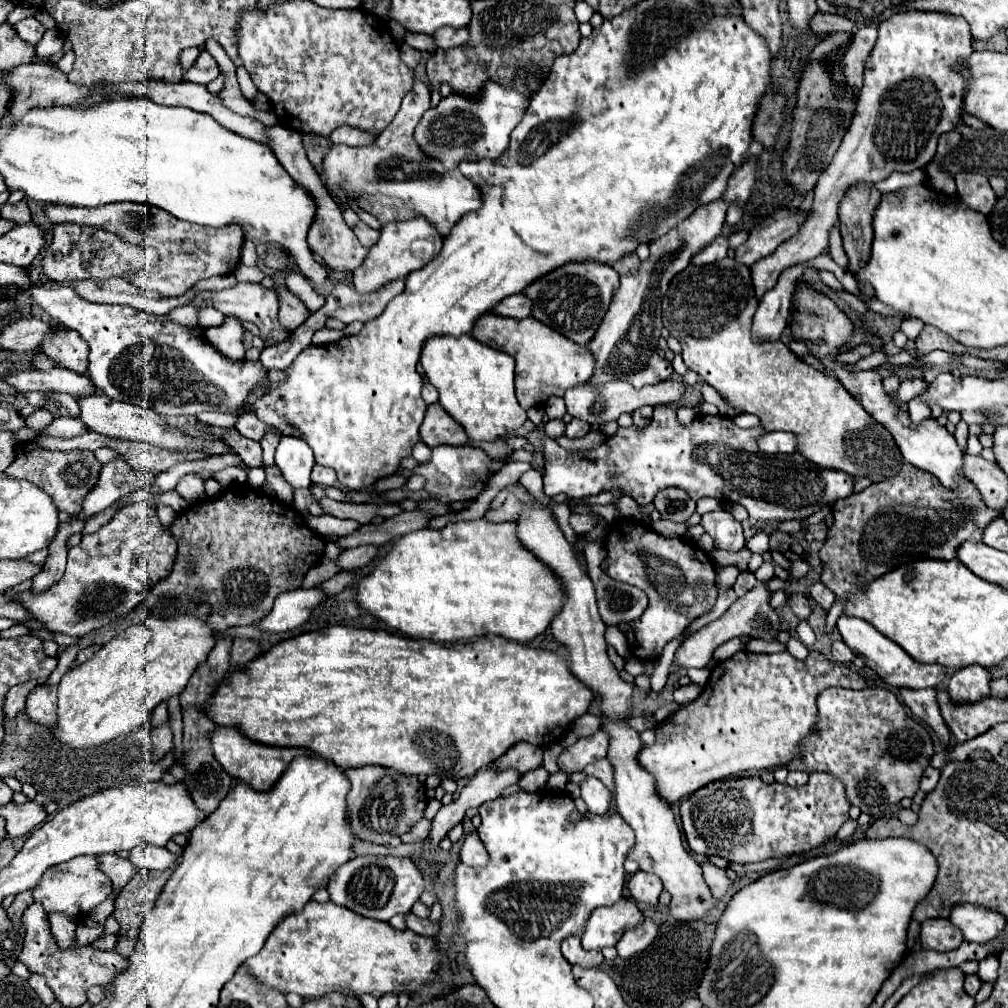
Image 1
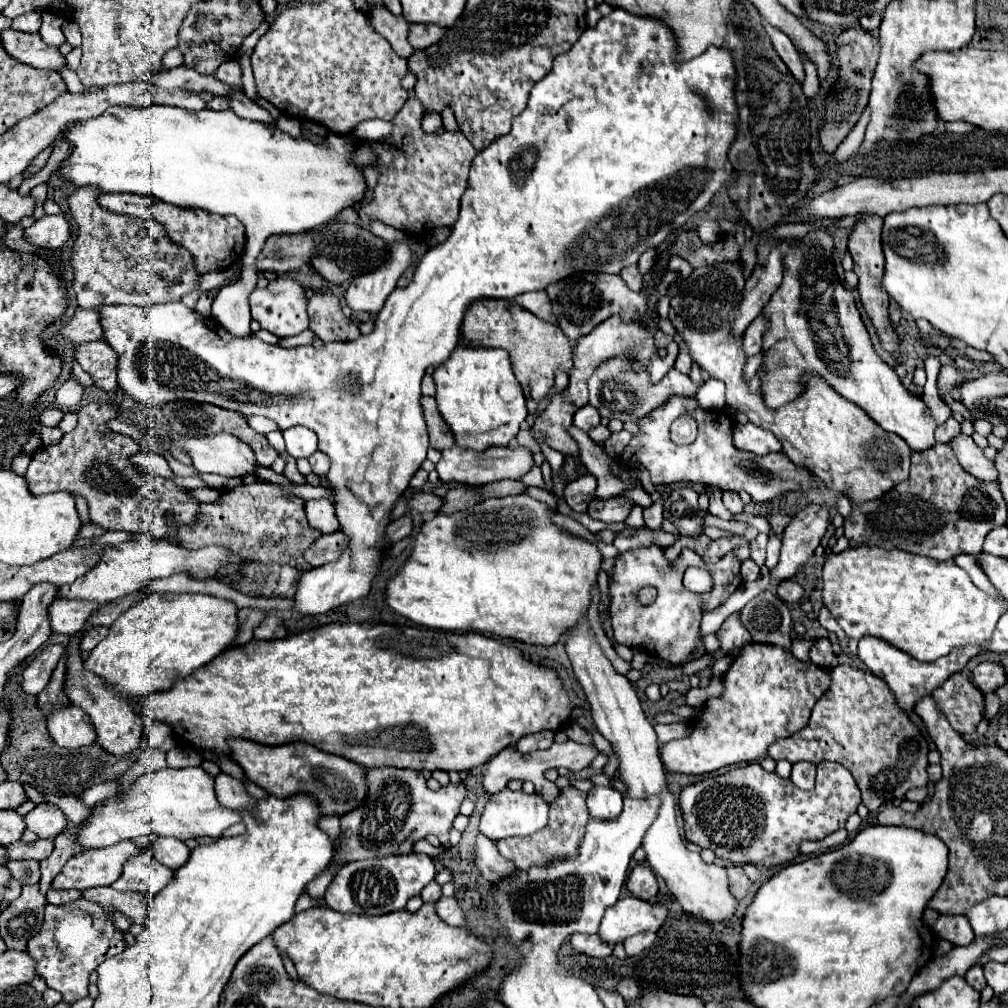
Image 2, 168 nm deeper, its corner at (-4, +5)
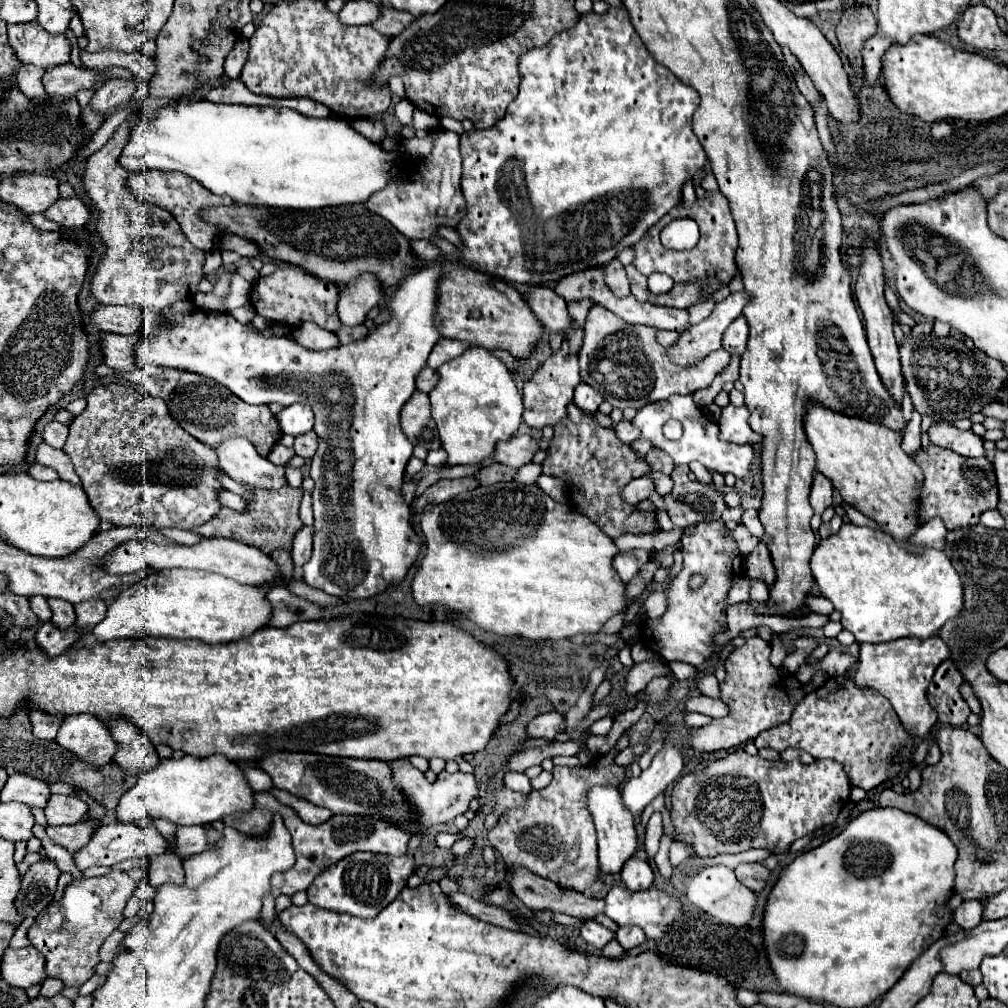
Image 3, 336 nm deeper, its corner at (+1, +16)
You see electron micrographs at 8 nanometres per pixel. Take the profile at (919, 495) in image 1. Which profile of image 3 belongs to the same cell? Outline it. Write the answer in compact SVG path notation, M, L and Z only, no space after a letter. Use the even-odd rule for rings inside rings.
M929 446L927 450L919 450L915 462L921 466L925 474L925 482L921 486L921 522L927 522L935 516L941 516L947 530L973 526L979 522L981 512L989 508L997 508L997 480L993 472L993 464L983 458L963 458L947 448Z

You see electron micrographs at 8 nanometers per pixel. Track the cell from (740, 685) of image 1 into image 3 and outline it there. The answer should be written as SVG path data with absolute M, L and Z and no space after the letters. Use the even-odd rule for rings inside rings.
M749 638L741 648L735 648L731 656L725 660L727 680L721 684L721 700L729 704L731 712L727 718L713 720L709 726L697 728L689 736L689 746L699 752L715 752L739 746L743 742L755 740L755 736L767 728L779 726L791 718L793 708L805 696L799 680L785 670L773 668L769 664L771 646L769 642L757 638Z

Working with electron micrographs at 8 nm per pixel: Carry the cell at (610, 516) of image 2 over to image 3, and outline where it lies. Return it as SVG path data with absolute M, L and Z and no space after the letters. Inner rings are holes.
M643 476L637 480L631 480L625 488L623 488L623 498L629 504L639 504L643 500L647 500L651 494L655 492L655 484L651 476Z

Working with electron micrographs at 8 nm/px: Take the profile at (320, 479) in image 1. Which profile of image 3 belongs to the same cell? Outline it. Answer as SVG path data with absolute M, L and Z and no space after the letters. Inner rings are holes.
M311 430L311 432L305 432L303 436L295 436L295 446L293 446L293 450L295 450L297 456L303 456L303 458L307 460L307 458L311 458L311 456L315 454L317 444L319 444L319 438L317 438L317 434Z

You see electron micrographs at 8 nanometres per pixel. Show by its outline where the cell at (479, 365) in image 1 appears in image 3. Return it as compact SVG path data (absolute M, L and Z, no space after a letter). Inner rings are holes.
M467 348L465 354L445 362L439 368L441 380L439 384L431 390L429 398L431 398L431 416L437 422L437 430L439 430L439 438L441 438L441 446L447 452L447 464L477 464L487 460L493 450L495 444L501 440L511 440L521 424L521 414L523 414L523 400L521 394L507 370L507 366L495 358L491 352L487 352L485 348Z

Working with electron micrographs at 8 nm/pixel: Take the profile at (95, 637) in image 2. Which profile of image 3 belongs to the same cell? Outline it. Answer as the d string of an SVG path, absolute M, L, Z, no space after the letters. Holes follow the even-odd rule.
M85 600L75 604L75 614L77 614L77 626L95 626L105 618L107 606L103 600Z

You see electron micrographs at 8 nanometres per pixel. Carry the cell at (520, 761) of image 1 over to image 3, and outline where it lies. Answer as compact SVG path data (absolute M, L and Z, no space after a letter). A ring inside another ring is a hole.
M547 712L537 718L533 718L527 726L527 734L531 738L545 738L555 740L557 734L565 732L565 716L559 712Z

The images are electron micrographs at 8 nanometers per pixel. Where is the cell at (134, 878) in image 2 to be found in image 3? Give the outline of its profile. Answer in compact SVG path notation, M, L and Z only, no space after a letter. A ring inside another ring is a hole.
M165 852L163 856L151 858L149 874L147 876L149 876L149 884L153 888L159 888L159 886L163 886L167 882L171 882L171 884L183 884L183 880L185 880L183 864L171 852Z

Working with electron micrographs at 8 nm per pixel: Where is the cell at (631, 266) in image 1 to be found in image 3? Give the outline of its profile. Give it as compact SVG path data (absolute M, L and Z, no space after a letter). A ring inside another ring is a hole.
M617 258L611 260L603 268L603 278L605 278L605 284L611 288L611 292L615 292L615 296L629 296L631 294L627 274L625 274L625 270Z

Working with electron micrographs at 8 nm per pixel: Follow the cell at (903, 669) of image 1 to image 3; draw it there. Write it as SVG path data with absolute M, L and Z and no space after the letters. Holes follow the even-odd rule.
M929 636L927 640L899 638L883 644L861 644L855 684L857 688L871 688L883 694L893 704L903 728L911 736L927 738L937 726L937 712L927 700L927 686L937 666L947 658L949 648L939 636Z

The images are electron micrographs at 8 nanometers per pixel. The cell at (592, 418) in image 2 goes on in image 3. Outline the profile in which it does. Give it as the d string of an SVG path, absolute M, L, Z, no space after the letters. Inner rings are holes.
M579 382L579 384L575 386L575 404L577 404L583 412L595 414L601 402L603 402L603 396L599 396L599 392L595 392L595 388L591 388L589 384Z

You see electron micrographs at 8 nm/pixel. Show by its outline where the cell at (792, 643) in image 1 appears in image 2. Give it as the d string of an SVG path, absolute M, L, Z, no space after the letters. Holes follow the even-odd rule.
M816 639L816 643L810 649L810 659L826 669L834 669L838 665L838 659L832 651L832 643L828 639Z

